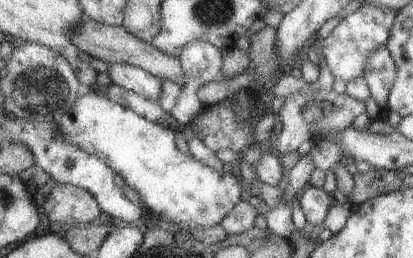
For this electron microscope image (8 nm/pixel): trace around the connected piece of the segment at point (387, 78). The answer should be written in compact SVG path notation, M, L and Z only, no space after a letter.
M387 45L374 51L367 60L365 79L371 90L371 96L379 108L387 107L389 94L397 75L397 64Z

